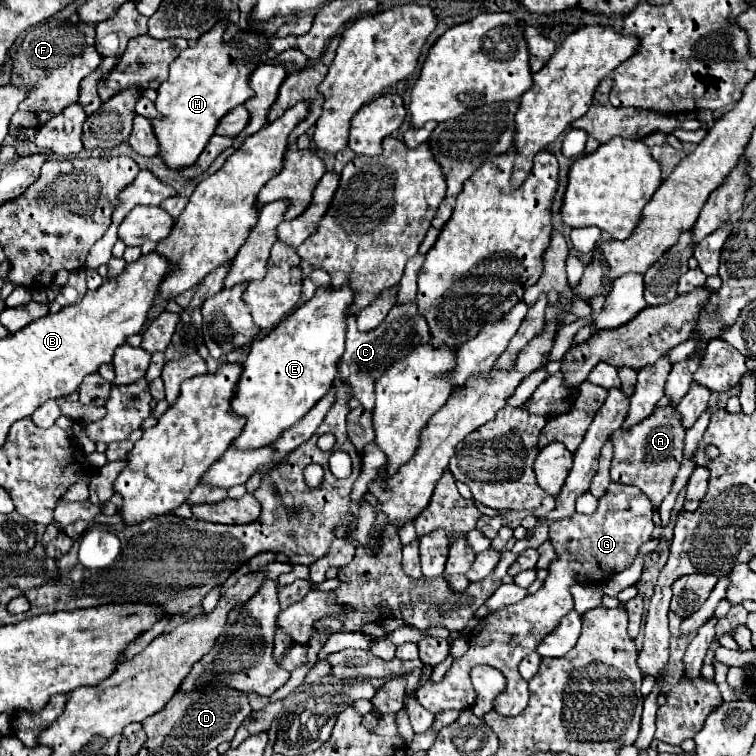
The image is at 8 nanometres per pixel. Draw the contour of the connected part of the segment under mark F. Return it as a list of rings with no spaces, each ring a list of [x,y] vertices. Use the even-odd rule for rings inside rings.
[[[55,16],[33,26],[27,30],[17,54],[15,64],[11,70],[11,84],[17,84],[17,88],[29,88],[29,96],[25,102],[19,104],[19,110],[15,112],[11,120],[9,134],[15,140],[25,140],[25,132],[29,128],[39,128],[54,116],[57,116],[63,108],[77,102],[79,96],[79,82],[89,76],[101,62],[101,56],[95,50],[95,26],[83,24],[81,20],[69,22],[57,20]]]

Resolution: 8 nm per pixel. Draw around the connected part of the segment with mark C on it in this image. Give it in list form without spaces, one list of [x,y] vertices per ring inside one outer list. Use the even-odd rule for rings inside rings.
[[[403,304],[393,306],[383,320],[383,324],[369,332],[359,332],[355,316],[347,318],[347,340],[345,340],[345,354],[339,360],[339,378],[351,386],[353,396],[361,402],[363,408],[372,411],[375,406],[375,382],[385,374],[385,370],[409,356],[415,346],[429,342],[429,328],[423,316],[417,314],[417,304]]]

